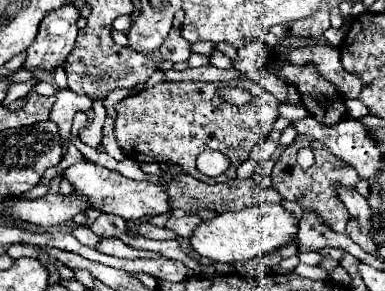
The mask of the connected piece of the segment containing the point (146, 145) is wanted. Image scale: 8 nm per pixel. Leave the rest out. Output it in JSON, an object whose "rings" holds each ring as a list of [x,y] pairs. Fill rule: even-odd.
{"rings":[[[238,78],[230,84],[260,94],[256,94],[244,106],[230,106],[218,96],[218,88],[222,86],[222,82],[160,82],[154,88],[142,90],[134,96],[116,102],[116,142],[130,160],[178,164],[184,174],[190,174],[208,184],[228,182],[236,178],[238,164],[248,158],[248,152],[254,144],[262,142],[270,134],[272,124],[278,118],[280,100],[270,92],[262,90],[250,78]],[[208,148],[218,150],[230,158],[230,168],[218,178],[208,178],[196,168],[196,156]]]}

